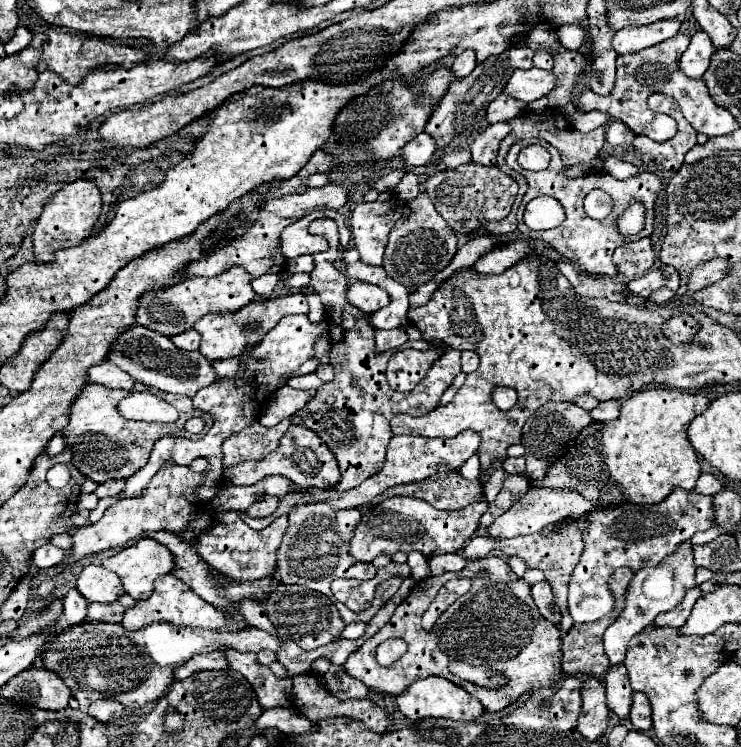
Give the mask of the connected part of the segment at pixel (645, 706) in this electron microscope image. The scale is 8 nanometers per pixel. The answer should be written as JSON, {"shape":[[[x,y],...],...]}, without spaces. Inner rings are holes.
{"shape":[[[644,693],[632,695],[632,711],[630,711],[630,723],[636,731],[648,731],[652,727],[652,709],[650,701]]]}

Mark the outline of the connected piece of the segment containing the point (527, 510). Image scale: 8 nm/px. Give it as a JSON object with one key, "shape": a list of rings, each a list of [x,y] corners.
{"shape":[[[528,489],[528,493],[518,499],[506,513],[502,513],[490,527],[488,527],[488,537],[498,541],[504,537],[518,537],[518,535],[530,535],[538,533],[544,527],[568,517],[568,515],[582,515],[592,511],[592,503],[588,503],[582,495],[576,491],[566,491],[566,489]]]}

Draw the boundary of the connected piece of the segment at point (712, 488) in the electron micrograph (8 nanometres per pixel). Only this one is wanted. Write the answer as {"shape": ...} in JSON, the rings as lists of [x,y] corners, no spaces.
{"shape":[[[702,473],[698,477],[698,483],[696,483],[694,489],[696,489],[696,493],[702,493],[702,495],[716,495],[716,491],[722,489],[722,483],[714,475]]]}

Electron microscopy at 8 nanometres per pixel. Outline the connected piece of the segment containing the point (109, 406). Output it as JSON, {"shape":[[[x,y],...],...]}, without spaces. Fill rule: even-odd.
{"shape":[[[136,383],[130,391],[122,391],[122,389],[106,389],[100,385],[86,385],[82,389],[82,393],[72,401],[70,405],[70,413],[68,413],[70,421],[68,425],[62,429],[62,437],[66,441],[66,447],[72,451],[72,465],[88,479],[96,481],[96,483],[104,483],[106,479],[126,479],[132,473],[136,473],[140,467],[146,465],[148,455],[154,447],[154,441],[160,439],[160,435],[166,433],[176,433],[180,437],[194,437],[192,433],[188,433],[184,429],[184,421],[190,417],[202,417],[206,421],[206,429],[212,427],[212,415],[204,413],[200,415],[200,409],[192,407],[190,397],[182,397],[182,395],[170,395],[170,393],[162,393],[150,387],[142,387],[140,383]],[[134,391],[150,391],[156,397],[168,401],[170,405],[174,405],[180,411],[180,419],[174,421],[174,425],[158,425],[158,423],[146,423],[146,421],[130,421],[124,419],[118,413],[118,401],[128,397]]]}

